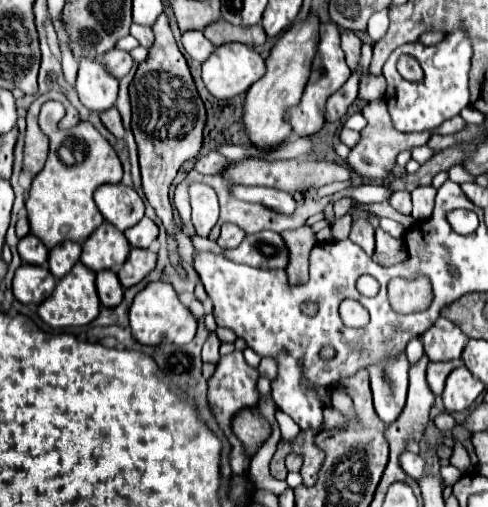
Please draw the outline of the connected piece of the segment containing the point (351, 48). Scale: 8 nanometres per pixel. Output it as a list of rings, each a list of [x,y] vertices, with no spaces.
[[[343,31],[341,33],[341,49],[345,51],[347,65],[351,69],[355,69],[357,61],[359,61],[359,55],[361,55],[361,39],[351,31]]]

